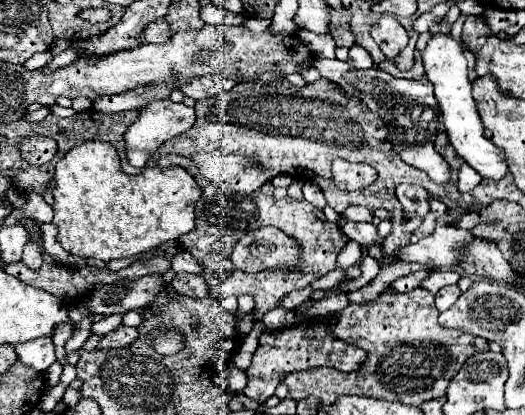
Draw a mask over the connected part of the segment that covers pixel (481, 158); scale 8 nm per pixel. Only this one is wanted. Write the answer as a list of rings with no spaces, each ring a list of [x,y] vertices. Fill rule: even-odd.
[[[439,25],[431,27],[433,37],[423,51],[423,67],[427,73],[427,79],[435,85],[435,97],[439,101],[441,113],[443,113],[443,125],[449,135],[451,145],[455,151],[485,179],[501,179],[507,173],[505,153],[485,137],[485,129],[475,105],[475,99],[471,95],[471,83],[467,79],[467,59],[463,55],[461,43],[451,39],[449,29],[439,29]]]

